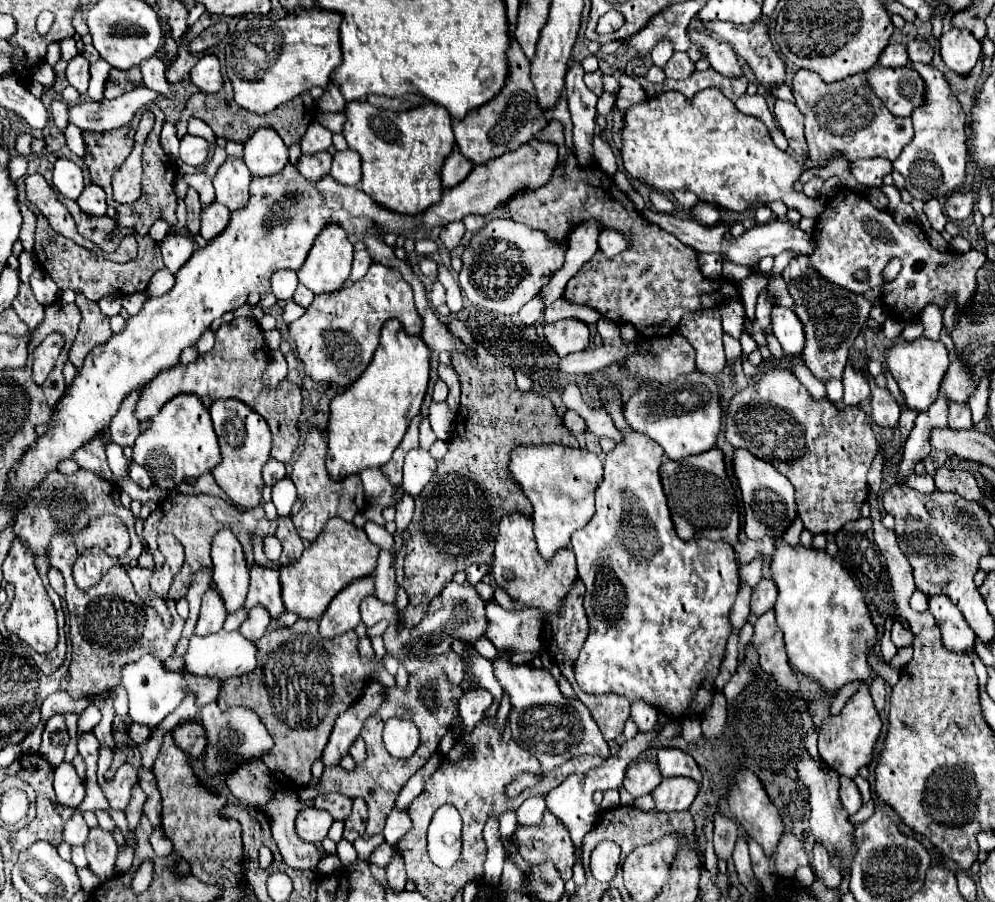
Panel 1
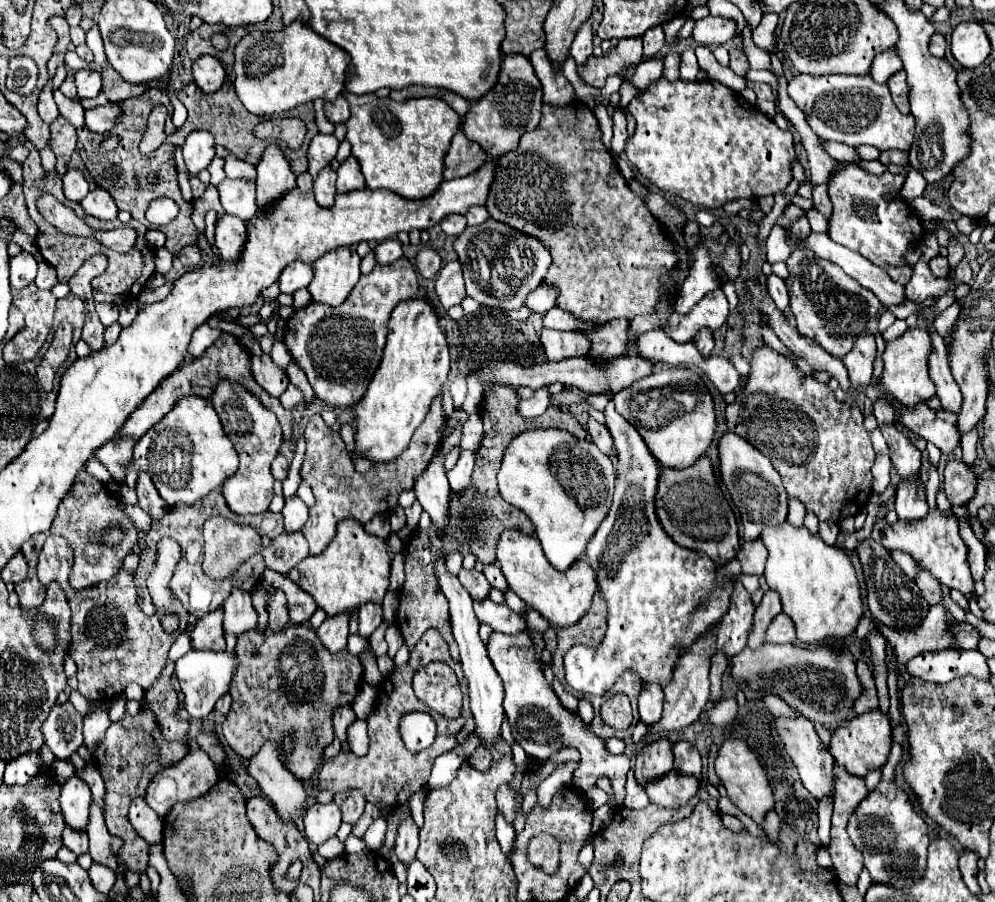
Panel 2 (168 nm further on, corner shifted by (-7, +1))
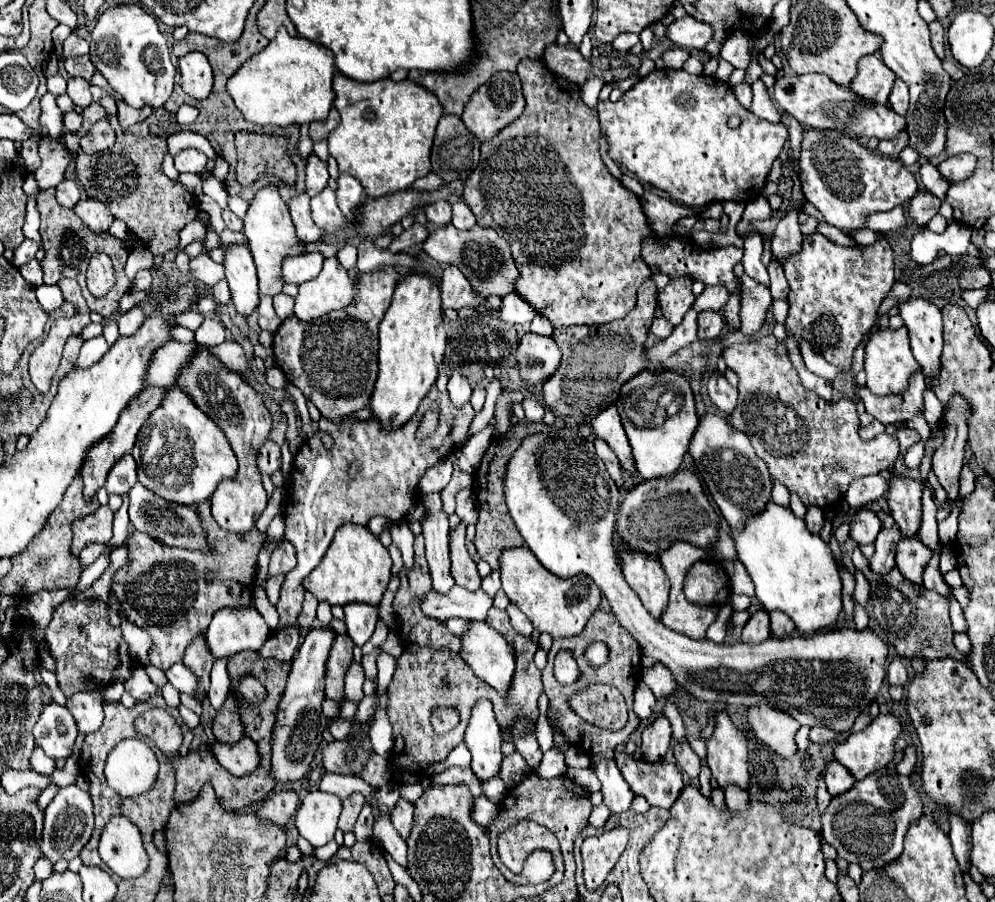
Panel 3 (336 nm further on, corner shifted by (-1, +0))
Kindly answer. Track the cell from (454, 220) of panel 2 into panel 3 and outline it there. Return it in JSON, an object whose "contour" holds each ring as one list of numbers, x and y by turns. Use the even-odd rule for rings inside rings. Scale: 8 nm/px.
{"contour":[[437,200,425,208,427,220,437,226,447,226,451,222,451,204,447,200]]}

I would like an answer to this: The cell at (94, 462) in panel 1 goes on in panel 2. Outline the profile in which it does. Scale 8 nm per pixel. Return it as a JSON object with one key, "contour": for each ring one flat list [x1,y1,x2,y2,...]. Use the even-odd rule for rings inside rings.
{"contour":[[113,437,111,443,105,443,95,451,95,457,109,469,113,477,117,477,117,481,123,481,125,465,133,455,133,447,135,447,135,439]]}

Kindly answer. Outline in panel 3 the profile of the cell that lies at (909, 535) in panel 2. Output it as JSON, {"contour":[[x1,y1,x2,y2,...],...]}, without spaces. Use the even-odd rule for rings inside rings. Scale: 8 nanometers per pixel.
{"contour":[[861,508,851,516,849,526,849,538,853,538,857,544,873,544,875,536,882,528,882,522,875,512]]}

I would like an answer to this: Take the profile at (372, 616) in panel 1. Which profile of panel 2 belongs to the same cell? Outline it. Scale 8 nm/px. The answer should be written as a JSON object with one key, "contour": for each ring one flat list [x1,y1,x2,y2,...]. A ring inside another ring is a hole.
{"contour":[[363,603,357,609,359,617,359,635,369,637,383,623,383,607,377,603]]}

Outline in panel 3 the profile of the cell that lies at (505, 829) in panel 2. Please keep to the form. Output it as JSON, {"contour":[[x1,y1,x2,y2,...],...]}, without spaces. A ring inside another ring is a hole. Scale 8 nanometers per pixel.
{"contour":[[477,796,473,808,473,820,481,826,487,826,491,822,491,816,495,816,495,804,489,802,485,796]]}

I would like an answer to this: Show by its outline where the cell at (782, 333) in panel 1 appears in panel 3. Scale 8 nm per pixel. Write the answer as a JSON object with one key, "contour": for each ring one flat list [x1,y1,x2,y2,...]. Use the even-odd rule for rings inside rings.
{"contour":[[759,232,747,234,743,240,743,260,741,260,741,264,745,266,745,274,769,286,767,268,761,264,761,254,763,254,763,236]]}

